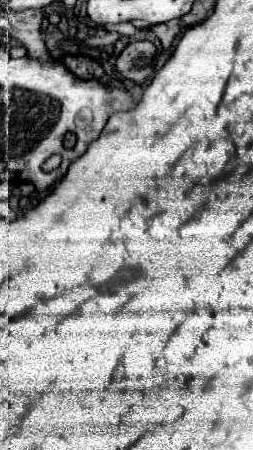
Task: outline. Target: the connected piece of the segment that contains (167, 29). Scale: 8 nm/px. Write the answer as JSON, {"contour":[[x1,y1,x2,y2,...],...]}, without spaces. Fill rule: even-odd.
{"contour":[[179,19,169,21,169,23,159,23,159,25,149,25,149,23,143,23,143,21,135,21,133,25,135,27,151,27,155,31,155,35,159,37,163,49,169,49,173,39,181,33,181,21]]}

